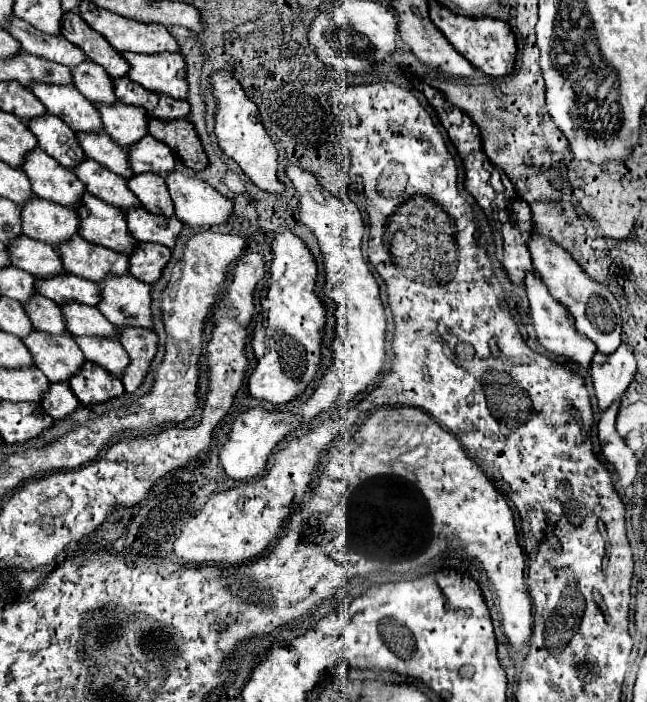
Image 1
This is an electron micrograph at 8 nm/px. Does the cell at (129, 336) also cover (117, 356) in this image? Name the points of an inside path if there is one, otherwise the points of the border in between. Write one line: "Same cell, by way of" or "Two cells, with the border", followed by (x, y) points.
Two cells, with the border (117, 339), (121, 342), (121, 345), (123, 345), (125, 351), (127, 351), (130, 357), (130, 365), (127, 365), (126, 372), (122, 374), (121, 378)

